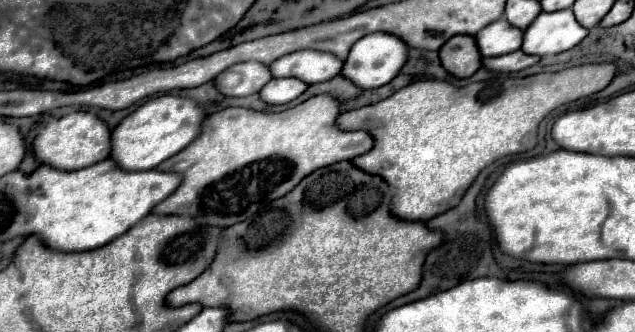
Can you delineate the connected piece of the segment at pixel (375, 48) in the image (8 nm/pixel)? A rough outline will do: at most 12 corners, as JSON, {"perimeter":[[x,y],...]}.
{"perimeter":[[392,34],[352,46],[342,74],[364,90],[388,84],[408,62]]}

